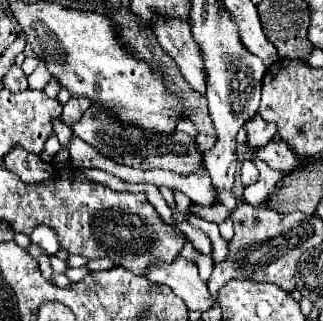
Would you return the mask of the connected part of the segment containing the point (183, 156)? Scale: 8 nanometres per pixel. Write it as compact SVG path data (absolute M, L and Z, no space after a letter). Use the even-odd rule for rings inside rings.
M94 107L92 111L88 111L76 125L72 125L72 131L80 139L96 147L102 155L118 159L124 165L132 165L134 169L140 167L140 161L142 161L144 169L168 169L176 173L190 173L202 163L202 153L196 149L194 139L188 137L186 133L174 133L172 137L160 137L154 133L140 133L132 127L124 129L124 127L118 127L112 121L112 117L108 117L108 113L100 107Z

